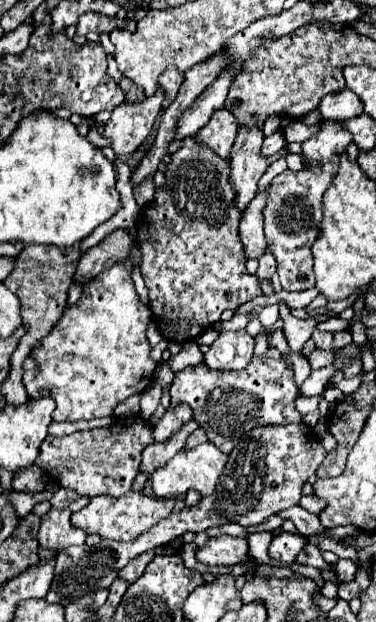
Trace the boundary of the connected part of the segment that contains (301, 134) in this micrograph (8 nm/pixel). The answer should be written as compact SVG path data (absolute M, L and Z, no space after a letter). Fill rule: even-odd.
M300 120L291 122L285 128L285 138L287 143L299 142L303 143L309 139L313 134L319 131L321 124L315 126L307 126Z

